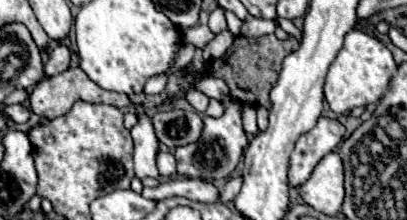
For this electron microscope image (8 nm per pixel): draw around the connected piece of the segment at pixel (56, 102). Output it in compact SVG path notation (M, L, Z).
M69 67L67 71L63 71L59 75L53 75L53 77L47 77L33 87L33 91L29 93L29 109L39 117L55 119L59 115L65 115L73 107L73 103L79 101L79 99L89 101L89 103L107 103L107 105L113 105L113 107L131 107L133 105L133 101L127 95L119 95L115 91L103 91L79 67Z

